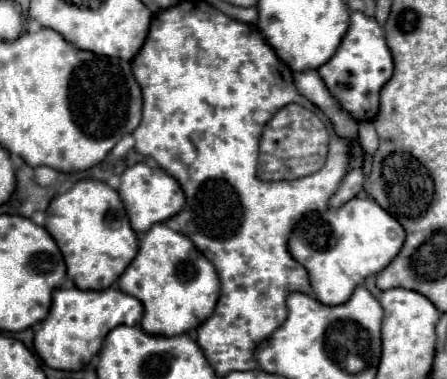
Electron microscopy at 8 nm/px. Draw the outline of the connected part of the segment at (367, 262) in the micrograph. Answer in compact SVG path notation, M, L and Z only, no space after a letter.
M353 197L339 209L305 215L291 231L289 253L309 273L315 297L325 305L341 305L367 277L381 273L401 251L405 231L375 199Z

